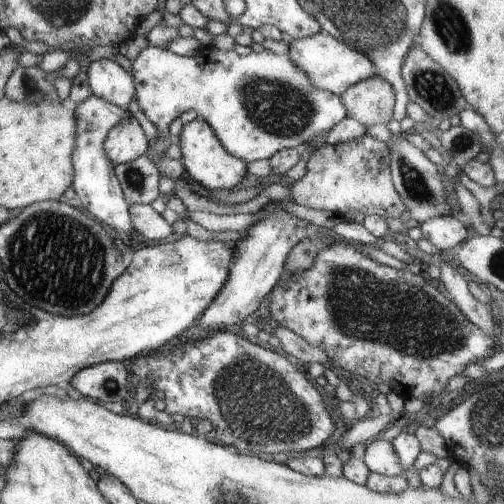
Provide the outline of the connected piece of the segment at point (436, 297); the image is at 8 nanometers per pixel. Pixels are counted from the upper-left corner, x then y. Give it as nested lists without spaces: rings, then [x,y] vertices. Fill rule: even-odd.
[[[343,241],[331,242],[320,249],[310,268],[295,274],[292,280],[279,281],[269,292],[268,299],[269,311],[266,316],[258,318],[260,322],[280,325],[295,332],[311,345],[326,351],[331,360],[344,370],[366,378],[373,386],[380,382],[389,384],[405,399],[417,398],[424,402],[430,394],[440,398],[450,378],[470,363],[484,360],[498,351],[496,338],[472,324],[434,283],[426,281],[418,273],[400,272],[384,266]]]

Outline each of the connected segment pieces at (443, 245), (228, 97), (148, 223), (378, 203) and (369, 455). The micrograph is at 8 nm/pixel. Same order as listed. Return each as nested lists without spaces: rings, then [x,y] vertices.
[[[448,213],[422,223],[420,230],[423,238],[441,249],[452,248],[468,238],[467,226],[460,219]]]
[[[148,46],[132,63],[135,97],[144,114],[159,132],[157,137],[149,142],[144,154],[156,165],[164,160],[166,151],[170,148],[168,126],[172,120],[188,110],[197,112],[198,116],[210,125],[222,146],[232,156],[247,163],[260,159],[269,160],[281,150],[301,147],[308,141],[313,141],[319,134],[328,133],[347,116],[346,107],[338,95],[318,90],[288,55],[277,55],[272,51],[256,53],[208,46],[202,49],[201,54],[186,56],[168,49]]]
[[[129,205],[133,230],[148,242],[164,240],[172,234],[170,225],[152,205]]]
[[[368,133],[338,144],[324,144],[310,156],[304,177],[289,188],[292,201],[308,208],[330,210],[338,216],[343,216],[348,210],[357,210],[366,215],[408,222],[411,212],[393,187],[390,163],[387,144]]]
[[[385,437],[367,445],[363,461],[371,473],[399,477],[404,475],[405,468],[398,455],[391,441]]]

